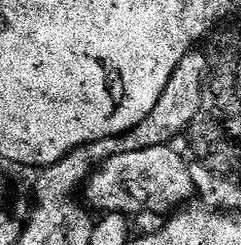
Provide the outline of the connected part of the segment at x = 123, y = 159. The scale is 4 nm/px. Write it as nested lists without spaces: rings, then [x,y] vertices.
[[[152,146],[148,150],[132,150],[128,154],[116,154],[108,158],[108,162],[95,168],[86,181],[85,203],[91,209],[99,208],[102,214],[135,214],[140,211],[173,213],[195,195],[191,165],[186,165],[185,158],[176,149],[174,146]]]

